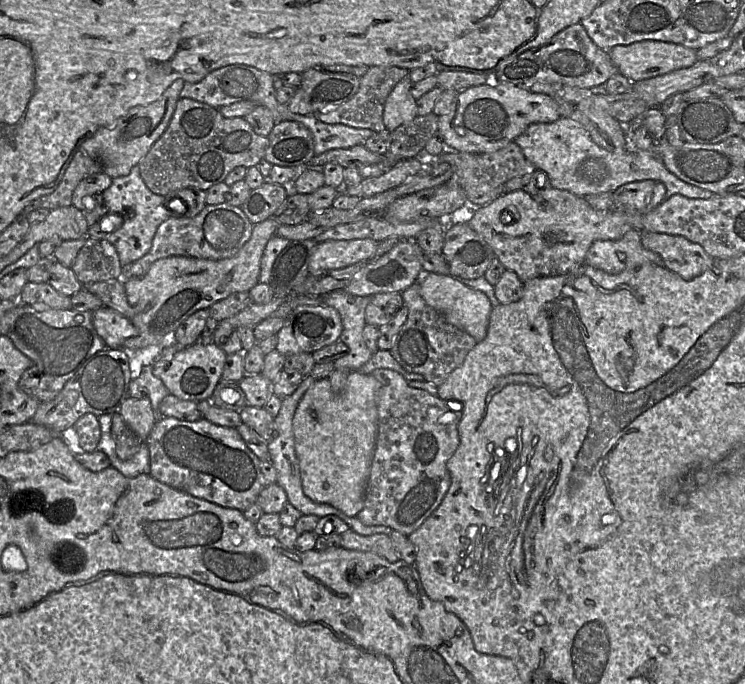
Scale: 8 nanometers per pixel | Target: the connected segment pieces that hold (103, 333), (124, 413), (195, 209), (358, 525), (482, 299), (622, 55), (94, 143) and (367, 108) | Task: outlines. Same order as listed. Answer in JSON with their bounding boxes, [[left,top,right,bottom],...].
[[93,306,138,348],[118,397,157,442],[164,188,206,218],[268,376,393,536],[417,272,493,343],[608,40,697,82],[79,79,184,179],[314,66,409,132]]

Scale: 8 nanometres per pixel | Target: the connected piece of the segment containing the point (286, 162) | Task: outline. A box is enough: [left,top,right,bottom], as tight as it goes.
[264,121,315,169]

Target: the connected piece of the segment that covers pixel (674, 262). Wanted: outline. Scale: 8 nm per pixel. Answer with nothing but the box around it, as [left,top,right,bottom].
[640,231,715,280]

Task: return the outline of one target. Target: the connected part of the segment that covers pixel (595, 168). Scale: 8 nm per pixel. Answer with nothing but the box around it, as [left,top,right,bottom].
[514,118,714,199]

